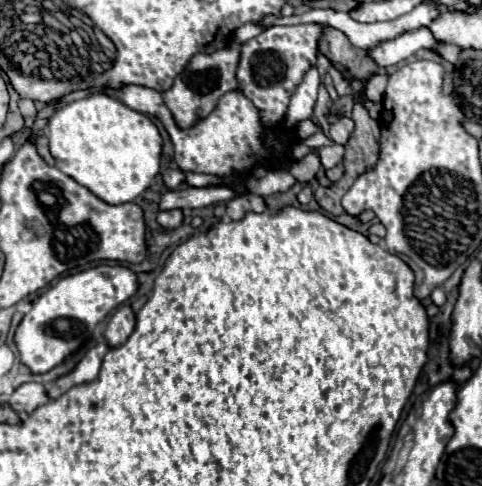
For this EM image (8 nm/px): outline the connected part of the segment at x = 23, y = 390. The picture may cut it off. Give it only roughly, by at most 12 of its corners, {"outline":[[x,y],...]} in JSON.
{"outline":[[23,384],[9,398],[15,412],[31,414],[49,402],[45,384]]}

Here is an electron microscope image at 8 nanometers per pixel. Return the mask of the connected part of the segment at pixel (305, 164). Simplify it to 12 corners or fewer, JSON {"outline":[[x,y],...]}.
{"outline":[[309,152],[293,162],[299,182],[311,182],[321,166],[319,154]]}

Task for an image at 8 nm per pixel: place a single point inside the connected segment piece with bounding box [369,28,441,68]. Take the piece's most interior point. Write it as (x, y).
(405, 46)

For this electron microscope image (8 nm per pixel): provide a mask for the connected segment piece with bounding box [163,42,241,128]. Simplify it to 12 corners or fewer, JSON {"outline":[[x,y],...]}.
{"outline":[[241,46],[195,54],[163,92],[179,128],[237,90]]}

